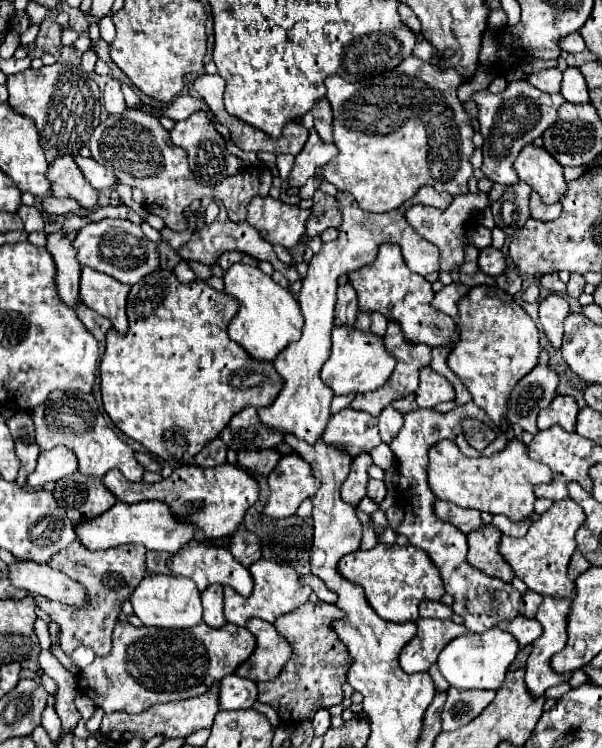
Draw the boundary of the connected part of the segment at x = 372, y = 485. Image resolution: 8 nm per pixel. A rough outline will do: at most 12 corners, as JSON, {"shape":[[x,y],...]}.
{"shape":[[371,480],[367,496],[379,504],[385,498],[385,484]]}

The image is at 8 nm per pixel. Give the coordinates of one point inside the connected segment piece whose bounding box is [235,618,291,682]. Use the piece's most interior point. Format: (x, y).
(272, 651)

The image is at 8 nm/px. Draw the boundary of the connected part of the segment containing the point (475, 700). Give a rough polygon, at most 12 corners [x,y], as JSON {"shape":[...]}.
{"shape":[[449,688],[443,730],[477,718],[495,690]]}

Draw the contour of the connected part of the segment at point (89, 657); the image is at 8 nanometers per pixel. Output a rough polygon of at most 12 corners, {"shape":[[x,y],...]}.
{"shape":[[79,646],[71,654],[77,670],[83,670],[95,660],[93,650]]}

